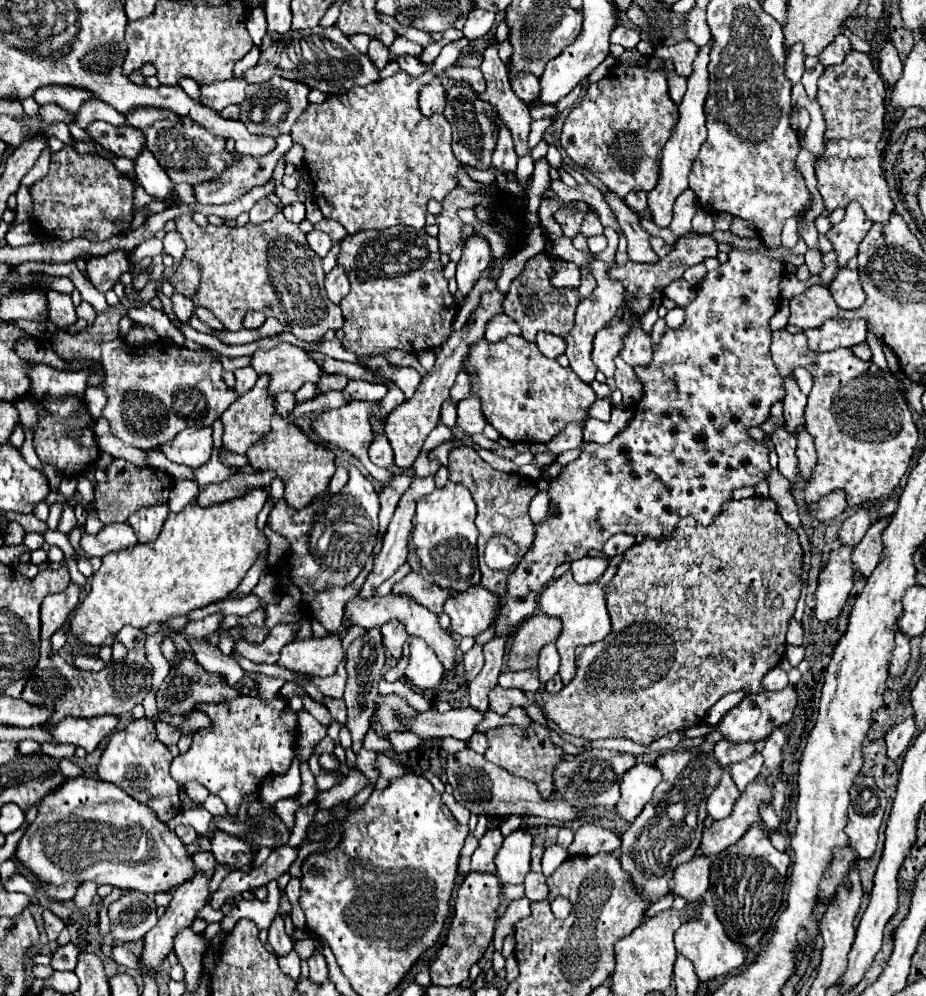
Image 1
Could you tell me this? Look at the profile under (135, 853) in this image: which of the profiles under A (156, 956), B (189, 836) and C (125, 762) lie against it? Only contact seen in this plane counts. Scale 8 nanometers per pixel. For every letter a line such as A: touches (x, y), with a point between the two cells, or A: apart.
A: touches (187, 882)
B: touches (180, 838)
C: touches (132, 797)

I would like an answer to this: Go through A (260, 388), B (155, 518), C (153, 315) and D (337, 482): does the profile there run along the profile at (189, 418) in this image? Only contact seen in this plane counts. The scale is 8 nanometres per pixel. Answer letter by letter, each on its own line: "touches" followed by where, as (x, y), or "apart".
A: touches (229, 406)
B: apart
C: touches (172, 342)
D: apart

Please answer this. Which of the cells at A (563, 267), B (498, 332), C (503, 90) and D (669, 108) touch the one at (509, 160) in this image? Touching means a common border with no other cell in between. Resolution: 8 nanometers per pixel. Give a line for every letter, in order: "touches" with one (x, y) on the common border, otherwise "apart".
A: apart
B: apart
C: touches (511, 137)
D: apart

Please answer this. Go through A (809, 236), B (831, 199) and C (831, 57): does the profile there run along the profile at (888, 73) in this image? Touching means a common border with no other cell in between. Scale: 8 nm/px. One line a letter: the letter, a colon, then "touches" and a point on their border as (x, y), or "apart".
A: apart
B: touches (882, 77)
C: apart

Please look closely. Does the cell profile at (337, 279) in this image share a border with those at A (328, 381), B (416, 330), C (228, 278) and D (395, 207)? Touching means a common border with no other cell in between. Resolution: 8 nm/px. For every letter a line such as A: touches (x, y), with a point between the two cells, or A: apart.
A: apart
B: touches (348, 280)
C: touches (326, 292)
D: apart

